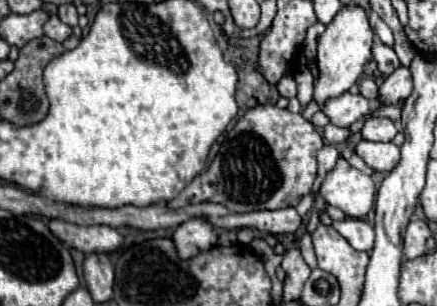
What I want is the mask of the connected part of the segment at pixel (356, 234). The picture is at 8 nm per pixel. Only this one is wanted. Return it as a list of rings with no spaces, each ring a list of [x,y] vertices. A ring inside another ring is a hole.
[[[346,218],[340,222],[332,224],[346,240],[352,248],[362,250],[362,252],[370,252],[374,246],[374,228],[366,222],[366,220],[358,220],[358,218]]]

